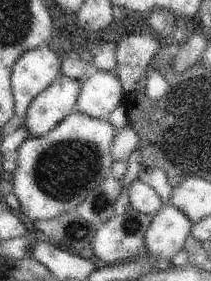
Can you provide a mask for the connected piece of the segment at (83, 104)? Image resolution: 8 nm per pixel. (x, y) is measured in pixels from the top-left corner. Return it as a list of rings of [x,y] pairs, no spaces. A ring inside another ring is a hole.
[[[98,70],[83,83],[73,111],[108,119],[122,104],[124,91],[117,73]]]

